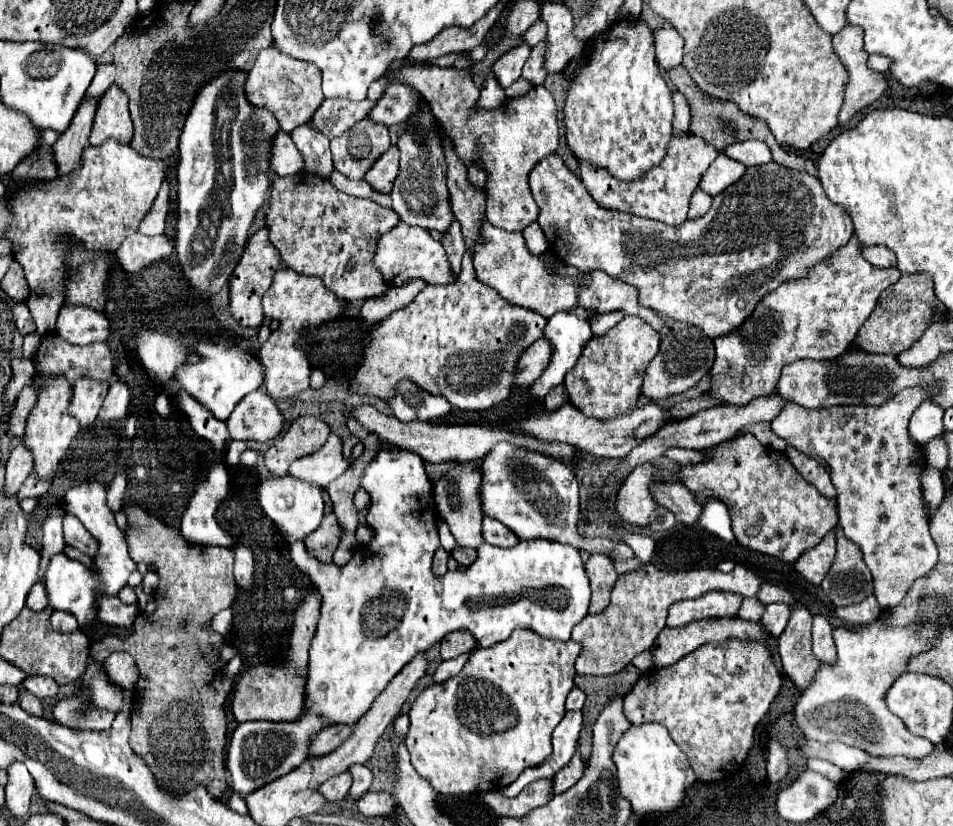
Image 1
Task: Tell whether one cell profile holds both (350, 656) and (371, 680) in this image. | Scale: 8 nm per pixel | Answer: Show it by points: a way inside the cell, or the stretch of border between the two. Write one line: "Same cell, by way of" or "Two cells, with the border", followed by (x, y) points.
Same cell, by way of (359, 666)

